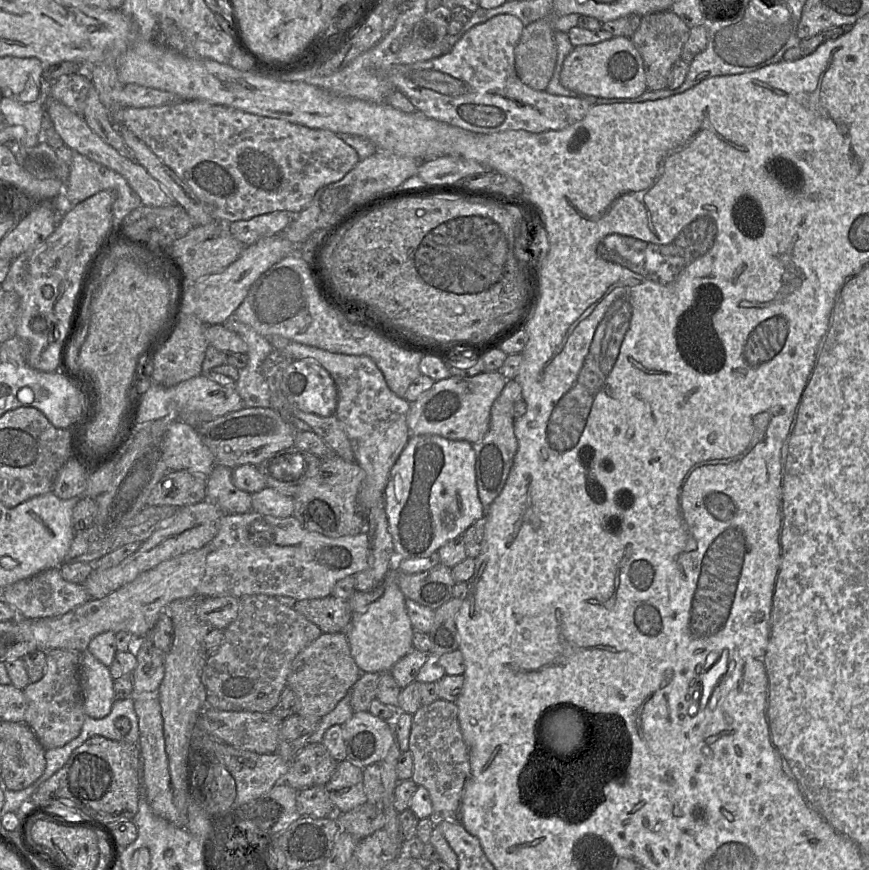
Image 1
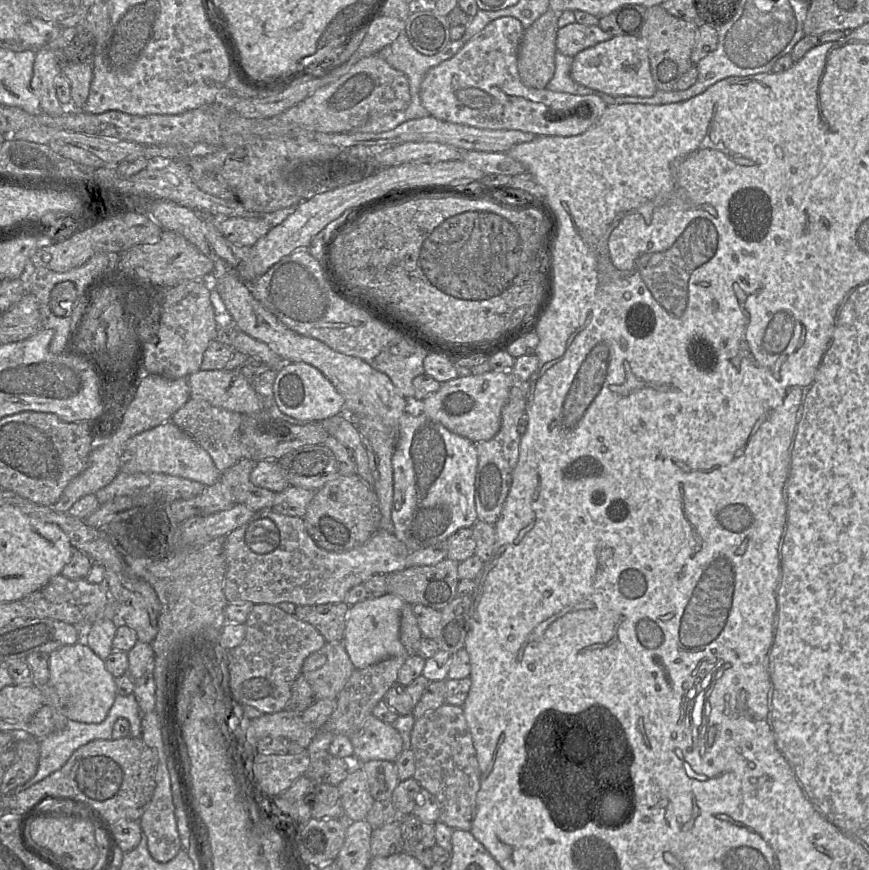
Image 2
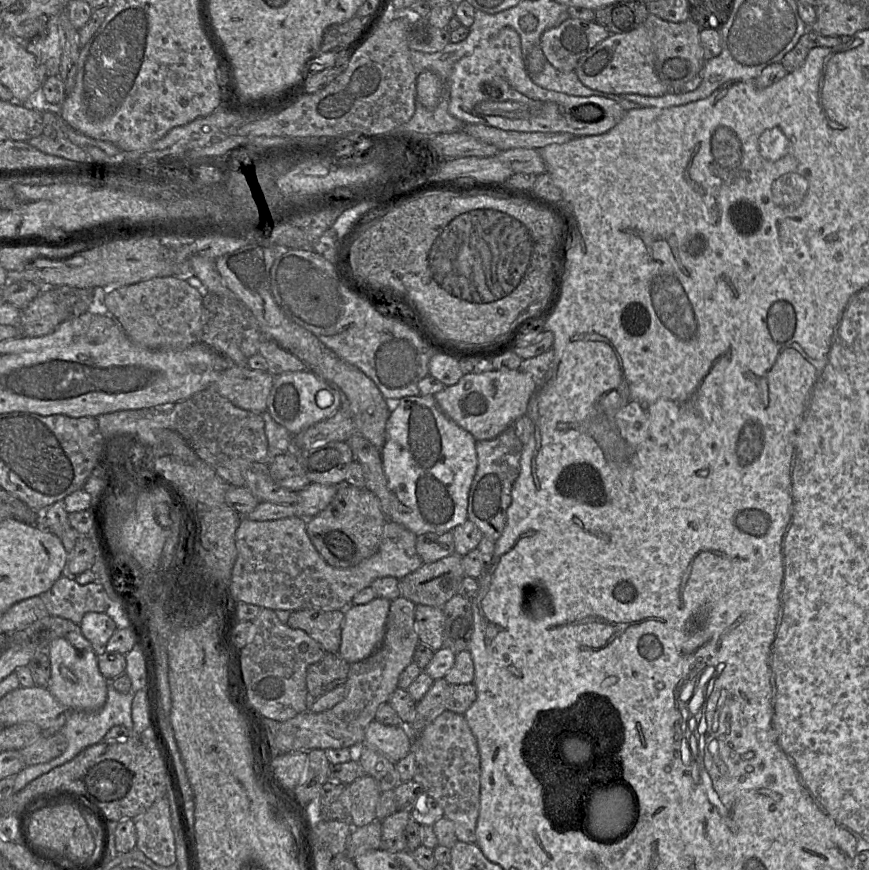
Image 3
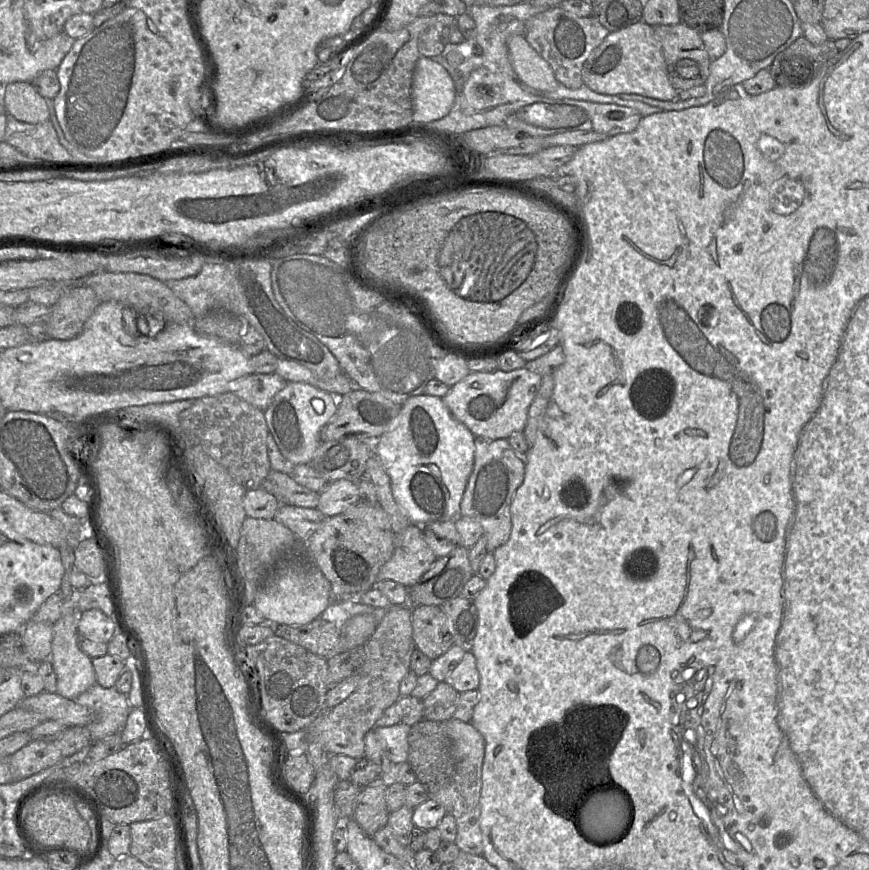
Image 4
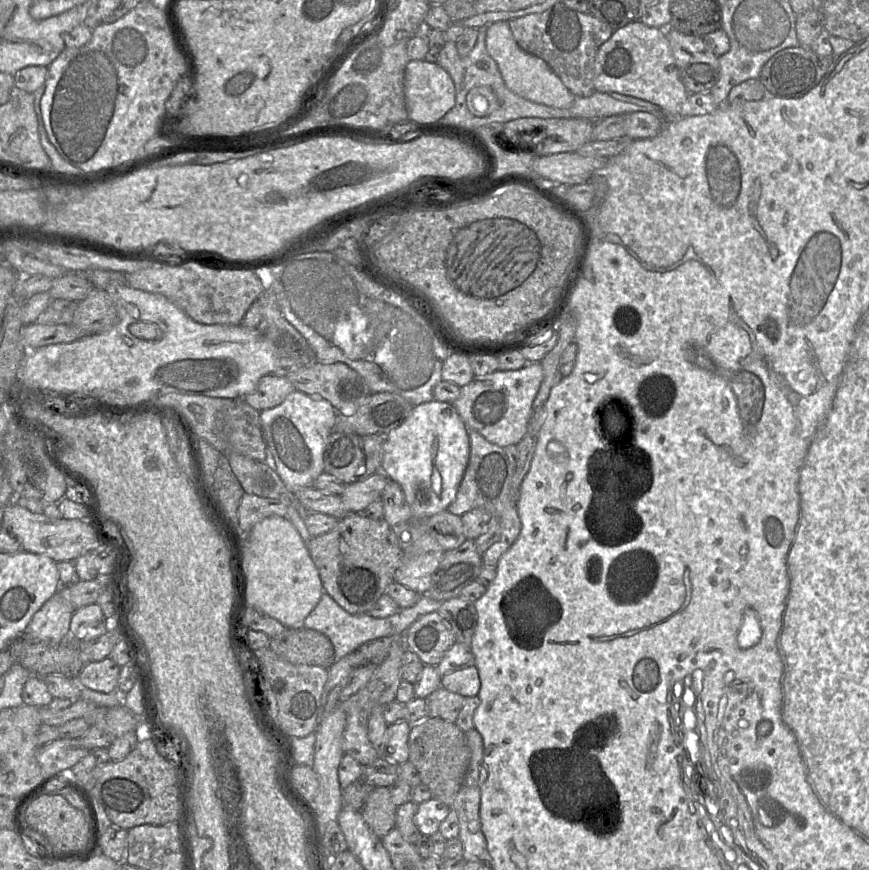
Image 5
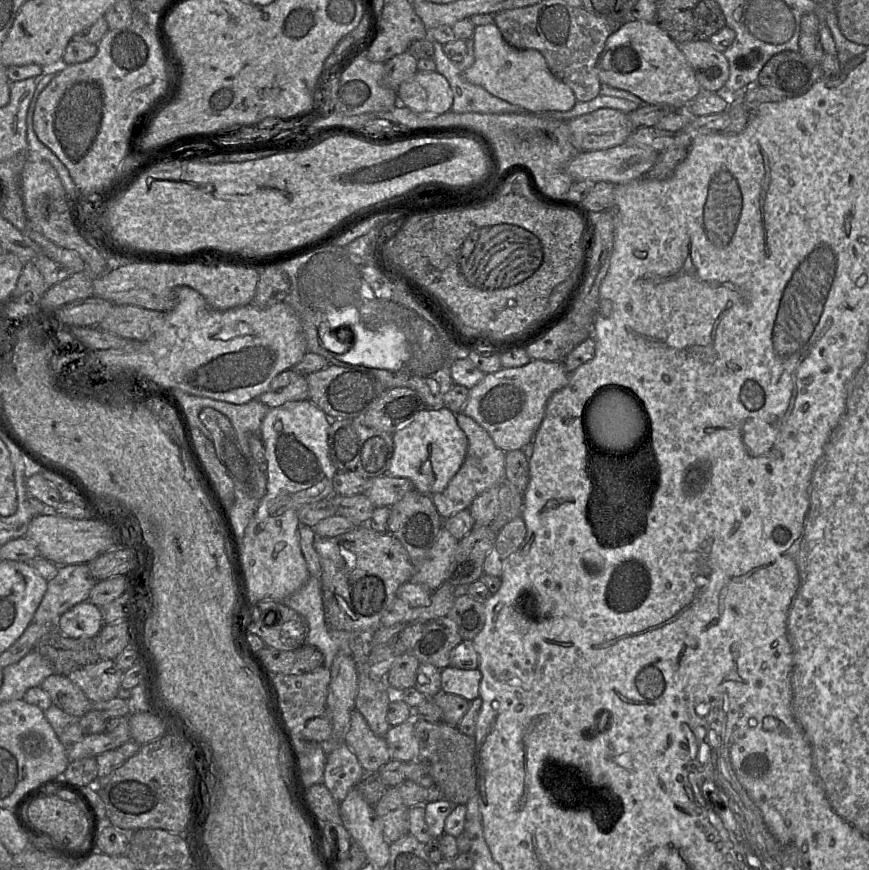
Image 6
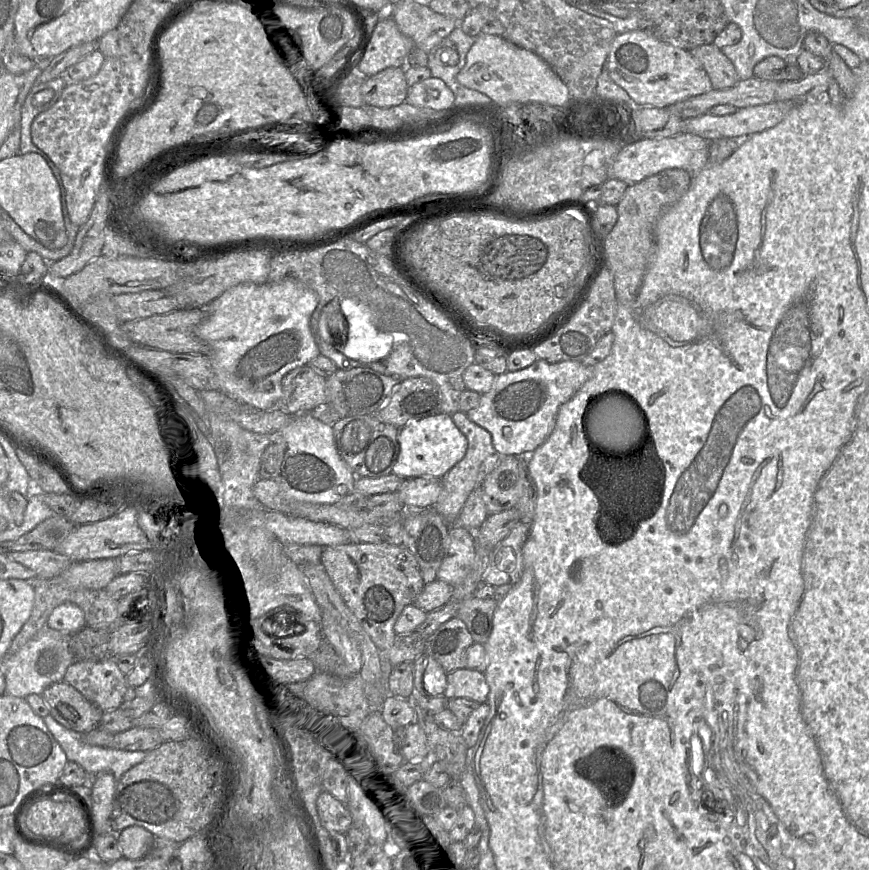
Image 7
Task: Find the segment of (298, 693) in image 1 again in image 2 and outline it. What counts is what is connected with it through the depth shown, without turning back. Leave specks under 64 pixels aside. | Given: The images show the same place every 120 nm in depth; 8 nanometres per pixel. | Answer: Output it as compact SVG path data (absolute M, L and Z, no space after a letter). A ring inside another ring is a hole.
M325 642L319 650L311 653L303 662L301 675L310 684L315 699L337 699L355 667L347 654L343 642Z

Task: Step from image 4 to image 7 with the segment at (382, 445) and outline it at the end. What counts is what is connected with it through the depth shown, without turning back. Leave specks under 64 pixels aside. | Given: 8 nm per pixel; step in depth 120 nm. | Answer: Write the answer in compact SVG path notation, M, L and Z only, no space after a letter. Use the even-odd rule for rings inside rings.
M439 413L409 422L399 429L400 452L392 474L409 479L429 477L441 479L465 456L468 440L453 422L452 415Z

